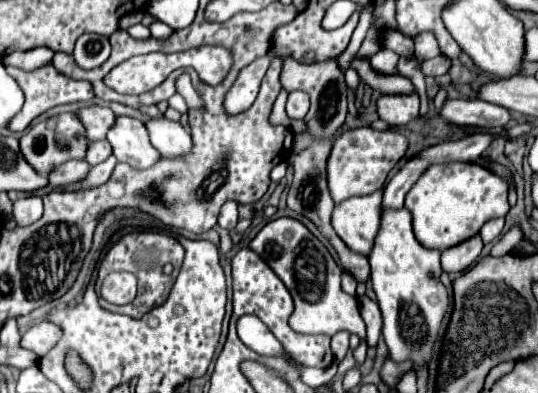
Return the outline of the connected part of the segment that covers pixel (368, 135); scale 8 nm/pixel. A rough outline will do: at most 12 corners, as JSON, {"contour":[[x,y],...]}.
{"contour":[[341,132],[327,162],[333,200],[367,196],[405,156],[407,138]]}

